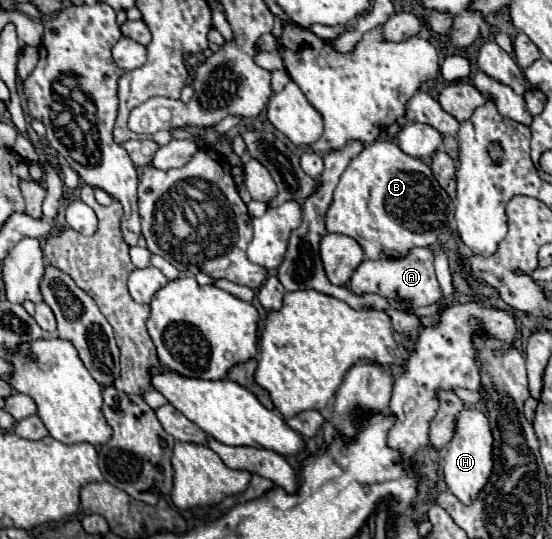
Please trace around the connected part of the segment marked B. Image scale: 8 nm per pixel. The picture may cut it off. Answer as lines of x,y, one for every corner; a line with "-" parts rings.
377,139
375,143
365,145
363,151
355,159
351,159
347,169
343,171
339,185
335,187
333,193
333,203
325,215
325,223
329,233
353,237
363,247
367,259
379,259
405,255
411,247
431,247
449,229
453,215
455,215
453,199
437,183
429,165
425,165
417,157
403,153
397,143

